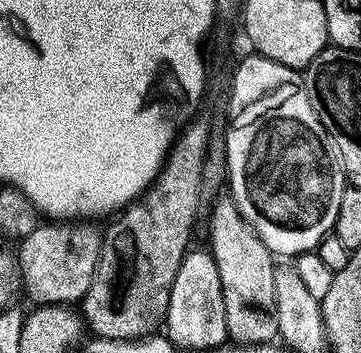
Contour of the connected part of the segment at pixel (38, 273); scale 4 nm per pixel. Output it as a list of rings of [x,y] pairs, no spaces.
[[[47,220],[37,225],[18,243],[17,261],[21,290],[32,298],[32,303],[45,306],[61,306],[79,304],[89,292],[89,284],[93,284],[93,276],[99,259],[99,249],[103,243],[101,230],[91,220]]]

